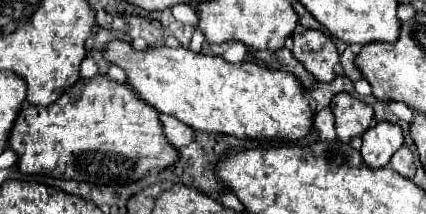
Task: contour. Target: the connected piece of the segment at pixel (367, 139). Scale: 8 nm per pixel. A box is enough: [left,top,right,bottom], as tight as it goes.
[361,122,403,168]

